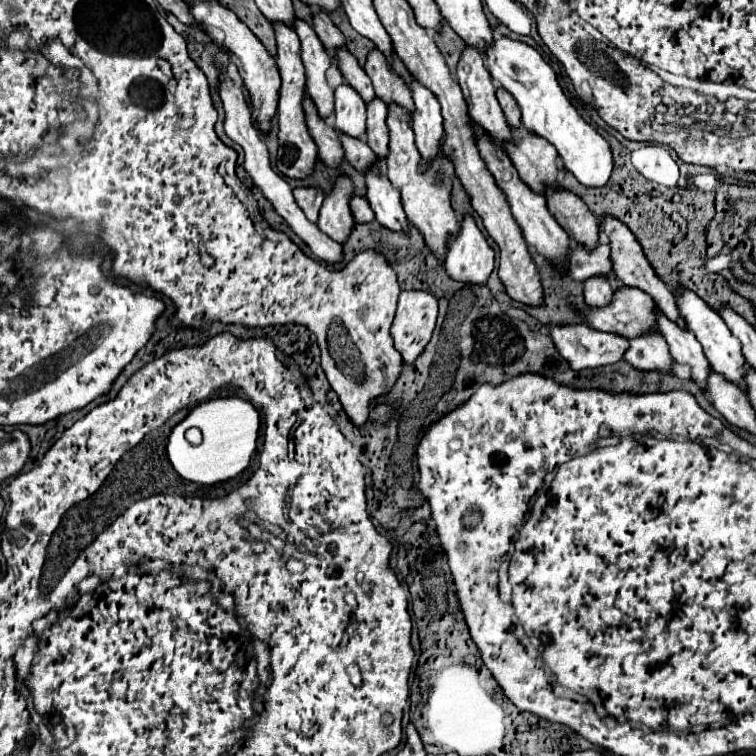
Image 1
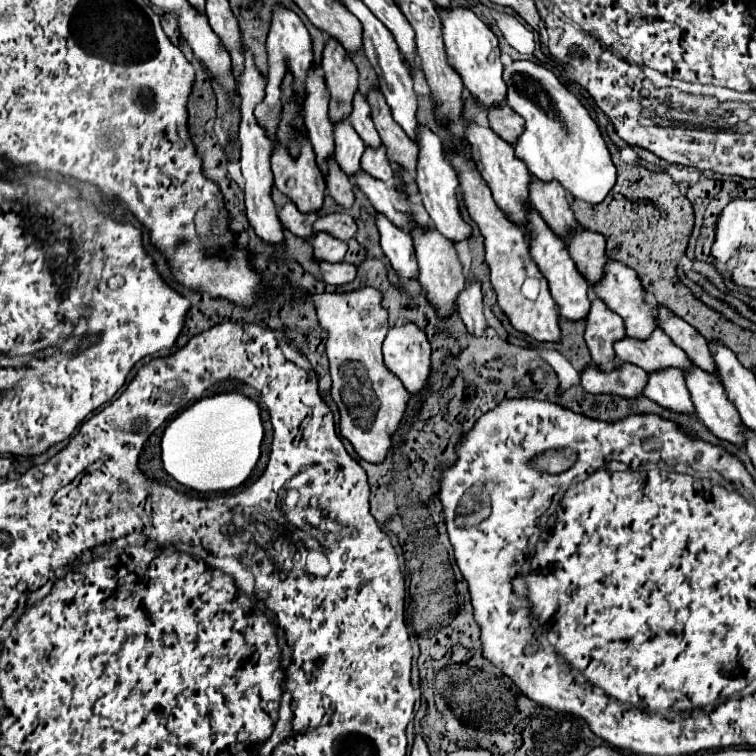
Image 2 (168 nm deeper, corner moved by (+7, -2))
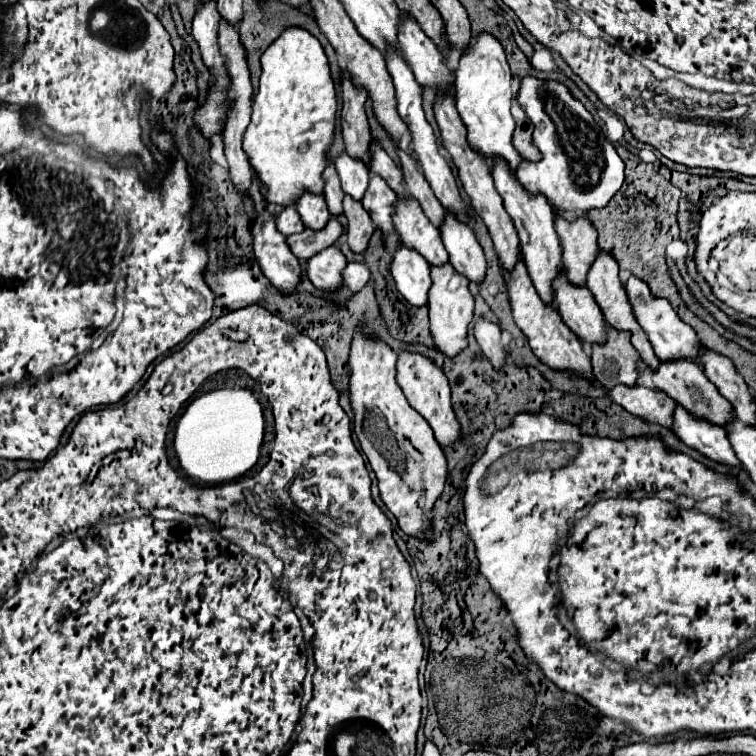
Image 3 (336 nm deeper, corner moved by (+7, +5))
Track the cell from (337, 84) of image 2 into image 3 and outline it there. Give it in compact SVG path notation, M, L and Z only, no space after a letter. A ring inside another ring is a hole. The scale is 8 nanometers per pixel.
M345 73L343 83L343 109L341 109L341 127L343 127L343 139L345 139L345 151L349 157L355 157L369 165L371 161L371 133L369 123L363 111L363 103L367 99L367 93L363 89L357 89L353 81L349 81L349 75Z

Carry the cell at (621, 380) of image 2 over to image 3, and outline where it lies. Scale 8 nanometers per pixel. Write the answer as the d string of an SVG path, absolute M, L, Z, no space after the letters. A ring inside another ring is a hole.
M617 385L615 389L607 391L611 399L633 413L635 417L641 417L647 423L659 423L661 427L671 429L673 427L673 413L675 413L675 401L671 397L663 397L663 393L655 393L653 389L645 387L627 387L627 385Z

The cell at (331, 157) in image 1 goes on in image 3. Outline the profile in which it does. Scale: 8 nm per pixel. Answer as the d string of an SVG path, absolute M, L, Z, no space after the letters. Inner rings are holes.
M345 195L343 207L347 217L347 243L353 253L363 253L369 245L375 225L359 201L353 201L351 197Z

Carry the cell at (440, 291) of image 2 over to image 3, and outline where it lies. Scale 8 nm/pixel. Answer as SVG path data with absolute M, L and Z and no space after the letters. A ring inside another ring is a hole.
M451 265L443 267L431 267L431 293L429 293L429 319L431 319L431 333L435 339L435 345L441 353L447 357L457 357L463 349L467 349L467 329L473 321L473 305L475 299L469 293L469 281L451 269Z

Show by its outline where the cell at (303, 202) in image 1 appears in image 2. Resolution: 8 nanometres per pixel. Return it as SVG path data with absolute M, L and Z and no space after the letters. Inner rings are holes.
M291 200L283 206L283 210L279 212L279 220L283 222L283 226L287 230L291 230L295 236L301 238L309 238L313 234L313 222L315 222L315 214L313 212L299 212L295 204L291 204Z

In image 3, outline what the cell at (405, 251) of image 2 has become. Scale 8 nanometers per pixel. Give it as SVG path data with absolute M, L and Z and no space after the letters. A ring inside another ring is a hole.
M401 245L395 251L391 273L397 283L397 291L405 297L413 307L427 307L427 293L431 289L431 271L429 263L419 257L413 249Z

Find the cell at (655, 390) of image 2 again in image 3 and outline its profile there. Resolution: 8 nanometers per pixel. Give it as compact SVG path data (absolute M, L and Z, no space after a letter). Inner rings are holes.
M679 405L673 415L673 431L687 447L699 451L703 457L729 467L743 467L723 429L715 429L707 425L707 421L695 421L695 417L683 413Z

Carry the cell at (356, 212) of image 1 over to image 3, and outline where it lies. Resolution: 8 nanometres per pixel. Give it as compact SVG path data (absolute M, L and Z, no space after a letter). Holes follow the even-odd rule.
M331 217L329 223L325 225L325 229L321 229L319 233L305 229L303 233L287 237L287 245L297 255L297 259L309 261L319 251L331 247L339 239L339 235L341 235L341 223L335 217Z

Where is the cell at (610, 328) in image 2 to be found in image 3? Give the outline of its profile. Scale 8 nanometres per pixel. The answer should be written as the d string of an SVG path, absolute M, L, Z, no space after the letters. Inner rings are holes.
M611 327L607 333L607 343L593 347L591 365L595 379L605 389L613 389L615 385L635 387L639 353L635 353L635 347L629 343L627 333L619 333Z

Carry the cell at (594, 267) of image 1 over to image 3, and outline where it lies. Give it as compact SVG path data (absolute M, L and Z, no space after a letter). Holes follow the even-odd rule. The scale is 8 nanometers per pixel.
M629 277L625 289L627 289L627 297L631 299L635 317L639 325L643 327L643 331L647 333L659 361L669 363L669 361L679 361L679 359L691 359L697 363L701 343L695 331L683 321L679 321L679 317L675 317L675 311L671 311L671 305L667 305L667 301L659 301L657 297L651 297L651 291L647 289L647 285L643 285L643 281L639 281L639 277Z

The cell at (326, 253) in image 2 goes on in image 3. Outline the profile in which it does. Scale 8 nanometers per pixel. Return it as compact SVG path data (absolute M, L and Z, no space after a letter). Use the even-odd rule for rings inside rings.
M327 247L323 253L311 257L307 265L307 277L319 291L333 293L343 287L343 269L347 259L339 251L339 247Z

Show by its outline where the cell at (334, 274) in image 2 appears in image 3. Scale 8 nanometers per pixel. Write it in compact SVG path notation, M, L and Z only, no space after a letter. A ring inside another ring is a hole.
M349 263L343 271L343 279L345 279L345 285L353 291L353 293L359 293L369 281L371 281L371 273L367 269L365 263Z

